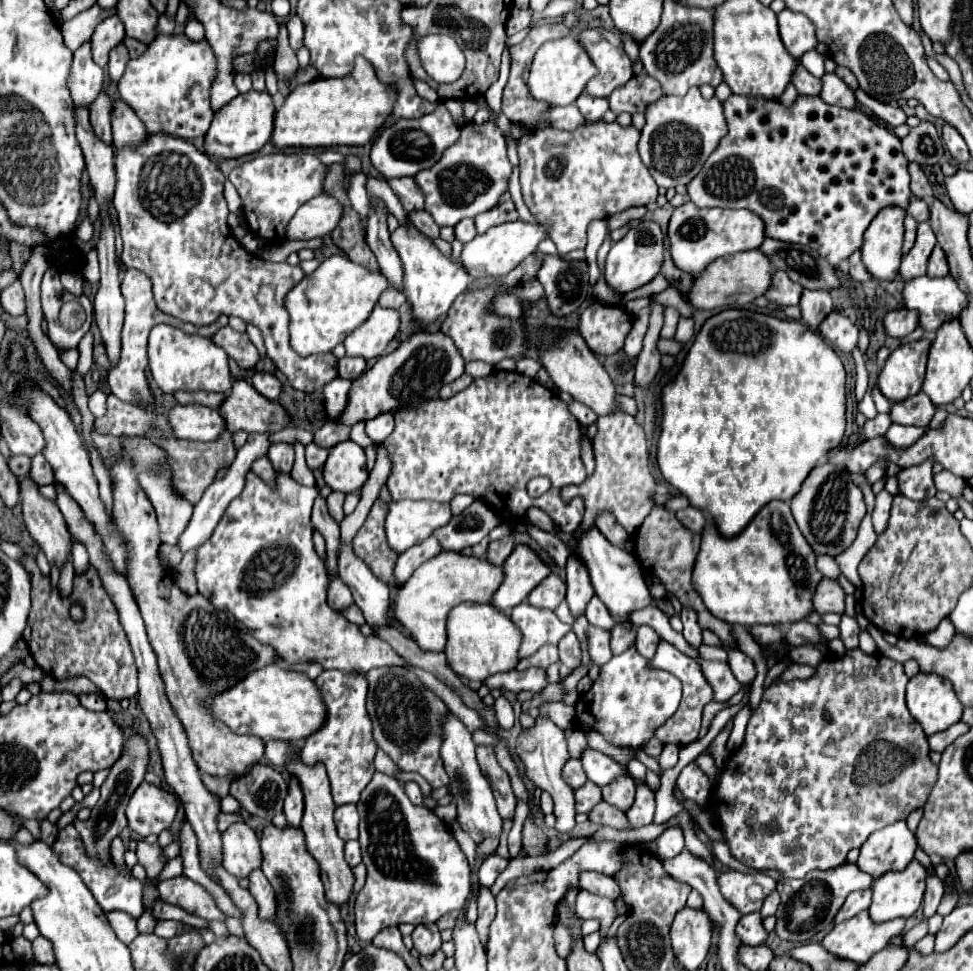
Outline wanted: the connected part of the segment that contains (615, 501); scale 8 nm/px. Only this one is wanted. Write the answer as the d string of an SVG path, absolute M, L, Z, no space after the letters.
M620 411L610 413L606 417L598 417L596 425L598 431L592 439L596 469L582 485L575 488L571 488L571 485L563 487L561 497L565 502L569 502L576 496L584 499L586 513L578 533L586 529L586 525L594 525L594 517L602 509L610 509L616 515L620 525L624 525L628 531L634 531L650 513L650 509L656 505L652 499L656 491L656 481L648 467L648 443L646 443L644 429L636 423L632 415Z

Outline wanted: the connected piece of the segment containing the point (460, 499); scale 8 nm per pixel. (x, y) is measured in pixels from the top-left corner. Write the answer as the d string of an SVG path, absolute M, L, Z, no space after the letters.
M456 495L452 501L450 501L450 507L452 507L452 513L454 515L458 515L458 513L462 513L468 505L472 505L474 503L474 497L472 495Z

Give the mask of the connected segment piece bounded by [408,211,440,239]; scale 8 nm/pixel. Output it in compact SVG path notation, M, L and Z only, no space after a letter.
M412 211L412 213L408 213L408 217L410 217L410 223L412 223L420 233L424 233L424 235L430 237L430 239L438 237L440 227L434 225L432 217L430 217L426 211Z

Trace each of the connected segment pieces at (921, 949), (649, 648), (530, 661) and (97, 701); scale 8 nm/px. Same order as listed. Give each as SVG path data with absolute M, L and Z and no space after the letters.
M926 935L924 939L920 939L914 945L914 951L918 951L920 955L930 955L934 951L934 935Z
M640 625L638 627L638 637L636 637L636 649L644 659L652 659L656 653L656 645L658 645L660 637L656 635L656 631L648 625Z
M544 645L542 649L538 649L538 653L522 659L518 663L516 669L524 671L524 669L530 669L530 667L540 667L540 669L548 669L550 665L558 663L558 649L554 645Z
M82 693L78 695L80 697L80 703L90 709L90 711L106 711L106 701L98 695L88 695L88 693Z

